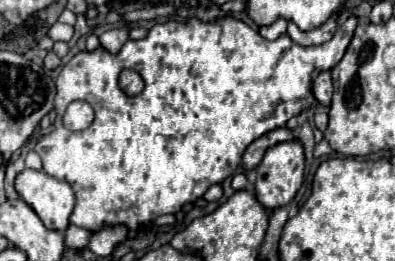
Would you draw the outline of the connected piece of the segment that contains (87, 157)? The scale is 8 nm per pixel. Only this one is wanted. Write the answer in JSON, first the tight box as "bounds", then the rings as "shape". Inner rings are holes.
{"bounds":[36,17,358,239],"shape":[[[226,17],[222,21],[216,21],[216,23],[202,23],[200,19],[190,19],[188,23],[178,23],[178,21],[168,21],[168,23],[162,23],[162,25],[154,25],[150,29],[150,33],[140,39],[140,41],[128,41],[118,53],[110,53],[106,51],[104,47],[98,47],[94,51],[82,51],[78,55],[74,55],[66,65],[64,69],[60,71],[60,75],[56,77],[56,87],[58,87],[58,95],[56,95],[56,121],[54,121],[54,127],[50,133],[42,135],[40,141],[36,143],[36,153],[40,155],[42,159],[42,165],[44,165],[44,171],[60,181],[66,181],[70,183],[70,187],[74,189],[74,195],[76,195],[76,207],[70,215],[70,223],[90,231],[90,233],[98,233],[106,227],[116,227],[116,225],[126,225],[128,229],[128,239],[134,239],[142,229],[148,231],[148,227],[152,227],[152,221],[160,215],[166,215],[166,213],[178,213],[186,203],[194,203],[196,199],[200,199],[210,185],[214,183],[220,183],[228,177],[232,177],[242,161],[242,155],[246,151],[246,147],[256,141],[258,137],[266,135],[268,131],[274,131],[278,127],[284,127],[286,121],[294,115],[298,115],[300,111],[308,109],[314,101],[314,95],[310,93],[312,91],[312,81],[322,73],[322,71],[328,71],[332,69],[346,53],[346,47],[350,45],[350,39],[354,35],[354,29],[358,25],[358,17],[348,17],[342,27],[338,27],[338,31],[334,33],[334,37],[328,41],[328,43],[322,43],[322,45],[316,45],[316,47],[300,47],[298,43],[294,43],[288,35],[282,35],[278,37],[276,41],[268,41],[264,39],[258,31],[254,31],[252,27],[248,27],[246,23],[238,21],[238,19],[232,19],[232,17]],[[122,69],[134,69],[142,75],[144,79],[144,91],[138,95],[138,97],[128,97],[126,93],[120,91],[118,87],[118,75]],[[72,101],[86,101],[92,105],[94,109],[94,121],[88,129],[82,129],[82,131],[70,131],[64,127],[62,123],[62,117],[64,117],[64,111],[66,107],[72,103]]]}

